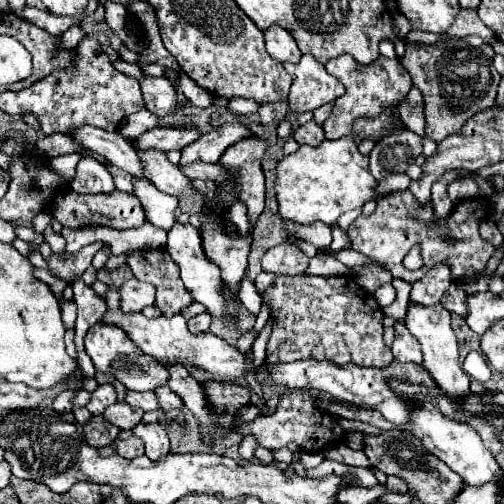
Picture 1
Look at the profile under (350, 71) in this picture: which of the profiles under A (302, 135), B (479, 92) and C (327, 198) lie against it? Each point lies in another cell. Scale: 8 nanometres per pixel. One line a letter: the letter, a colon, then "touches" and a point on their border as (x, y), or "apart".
A: touches (324, 131)
B: touches (407, 71)
C: touches (338, 138)

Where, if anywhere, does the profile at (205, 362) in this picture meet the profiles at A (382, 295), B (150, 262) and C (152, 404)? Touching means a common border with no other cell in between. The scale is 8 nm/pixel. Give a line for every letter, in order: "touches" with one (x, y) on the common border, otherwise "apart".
A: apart
B: touches (169, 316)
C: apart

